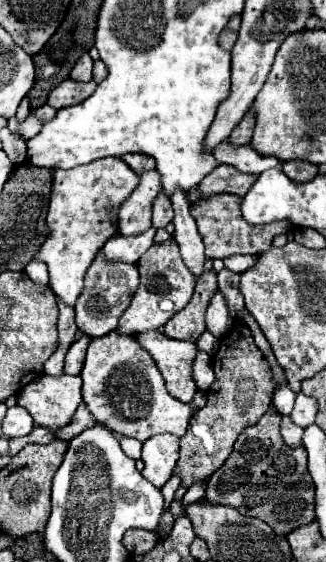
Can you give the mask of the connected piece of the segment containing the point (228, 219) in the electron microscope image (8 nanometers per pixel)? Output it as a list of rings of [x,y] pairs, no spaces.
[[[197,188],[187,192],[187,198],[191,202],[191,216],[197,222],[199,234],[205,242],[205,254],[207,258],[229,258],[235,254],[263,254],[269,250],[269,244],[275,236],[288,234],[292,225],[287,221],[273,222],[273,224],[249,224],[241,218],[241,198],[233,194],[213,194],[209,198],[201,198],[197,194]]]

